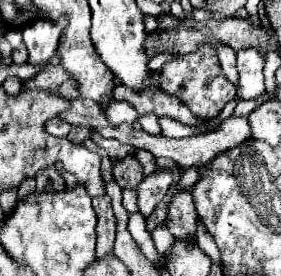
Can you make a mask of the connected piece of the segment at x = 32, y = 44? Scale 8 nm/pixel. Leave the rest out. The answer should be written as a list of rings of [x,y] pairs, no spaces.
[[[32,20],[24,26],[24,44],[28,48],[28,64],[34,68],[42,68],[56,54],[58,36],[62,32],[62,24],[52,24],[48,20]]]

